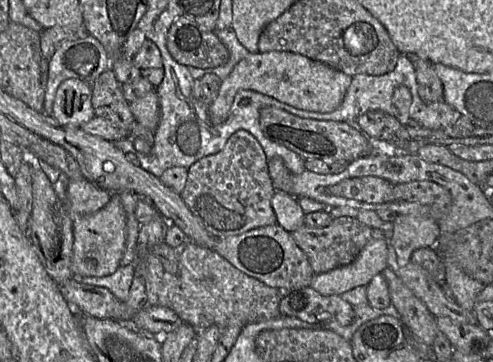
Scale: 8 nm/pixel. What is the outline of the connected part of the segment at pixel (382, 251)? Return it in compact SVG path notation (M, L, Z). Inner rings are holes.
M371 239L349 264L314 274L310 287L322 295L341 295L358 286L367 286L372 278L388 267L385 239Z

